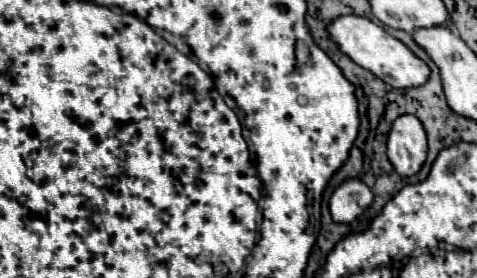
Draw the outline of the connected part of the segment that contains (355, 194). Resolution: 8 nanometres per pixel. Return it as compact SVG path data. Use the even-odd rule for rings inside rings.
M356 178L346 180L334 190L330 198L330 212L334 222L342 222L342 224L354 222L358 216L362 216L364 210L368 210L372 200L374 194L362 180Z

